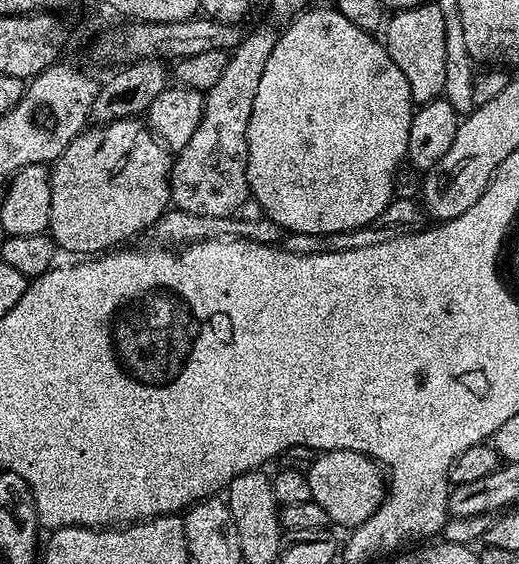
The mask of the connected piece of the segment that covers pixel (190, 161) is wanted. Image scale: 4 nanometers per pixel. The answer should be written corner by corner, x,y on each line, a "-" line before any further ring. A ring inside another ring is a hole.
252,31
241,38
240,43
233,47
230,52
230,58
226,69
222,71
222,77
218,77
218,81
210,88
204,97
204,112
202,113
202,121
198,125
198,129
194,129
194,137
190,137
190,141
186,141
186,145
181,151
175,152
174,162
172,165
172,198
171,206
178,211
186,213
194,213
198,217
226,217
227,215
235,216
237,212
243,208
244,204
249,202
250,192
248,190
248,122
250,121
250,113
254,109
254,97
258,93
258,81
262,77
262,69
266,69
266,61
270,61
270,53
274,53
274,45
280,39
280,31

